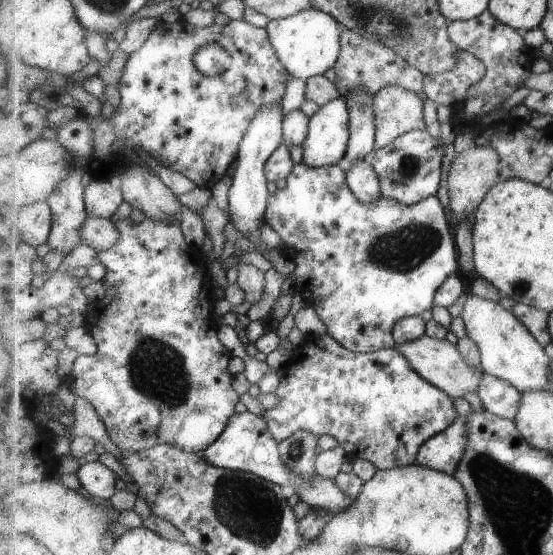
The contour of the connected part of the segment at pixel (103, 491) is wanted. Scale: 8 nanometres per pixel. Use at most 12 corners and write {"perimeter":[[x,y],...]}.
{"perimeter":[[99,461],[76,472],[82,489],[94,499],[116,494],[118,478]]}

